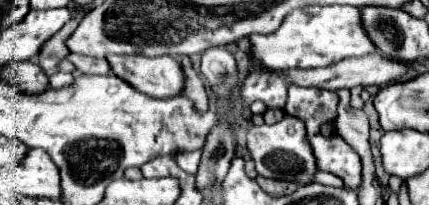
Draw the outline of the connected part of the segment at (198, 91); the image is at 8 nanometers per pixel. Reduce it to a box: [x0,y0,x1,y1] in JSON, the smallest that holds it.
[181,58,207,112]

